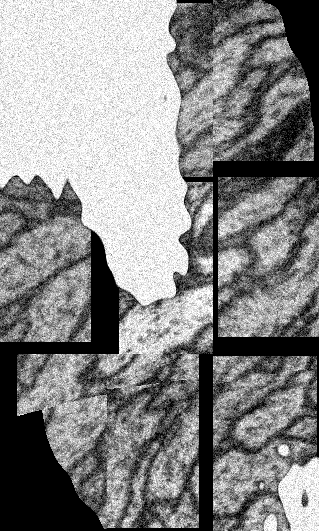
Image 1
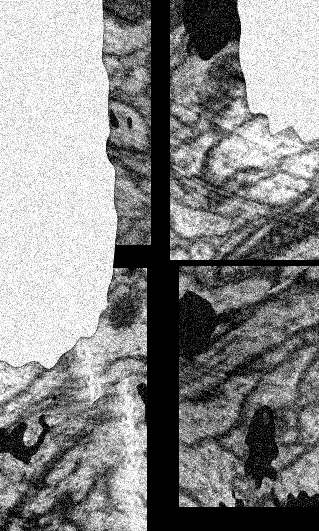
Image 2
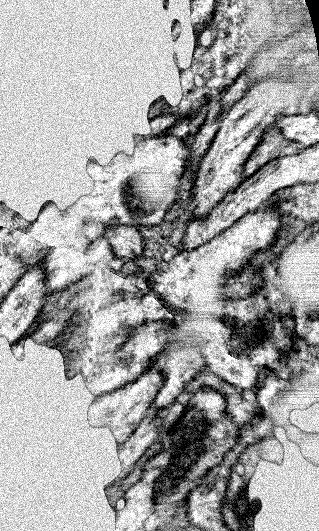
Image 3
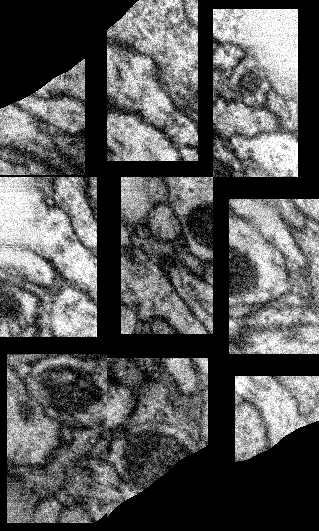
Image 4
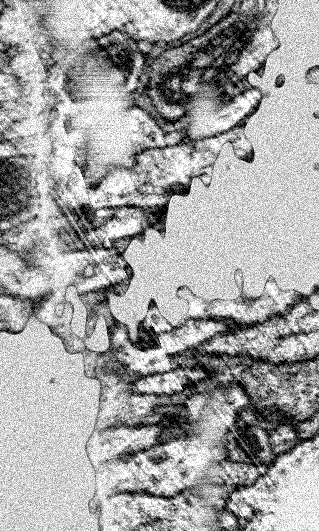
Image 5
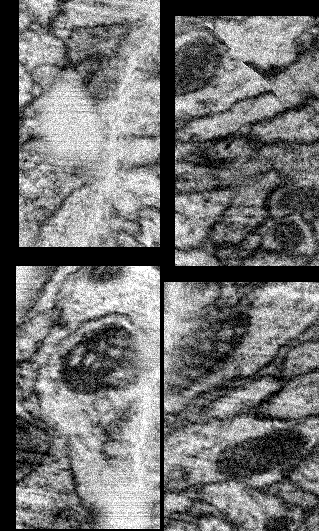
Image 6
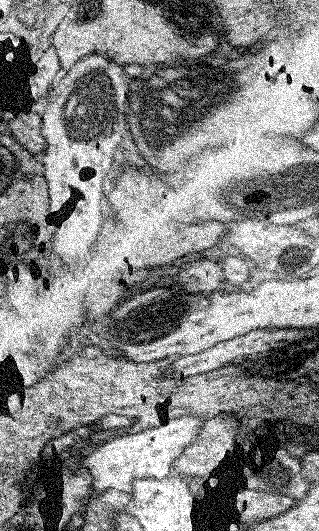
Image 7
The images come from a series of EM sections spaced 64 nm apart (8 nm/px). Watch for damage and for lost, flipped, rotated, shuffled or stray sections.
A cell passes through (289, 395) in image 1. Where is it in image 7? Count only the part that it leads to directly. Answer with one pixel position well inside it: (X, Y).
(153, 454)

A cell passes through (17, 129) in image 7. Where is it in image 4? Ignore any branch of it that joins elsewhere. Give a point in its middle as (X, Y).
(106, 447)

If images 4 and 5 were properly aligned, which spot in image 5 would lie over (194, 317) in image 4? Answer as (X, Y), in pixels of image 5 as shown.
(91, 248)

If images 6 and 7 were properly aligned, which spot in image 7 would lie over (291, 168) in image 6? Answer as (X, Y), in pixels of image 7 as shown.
(272, 402)

